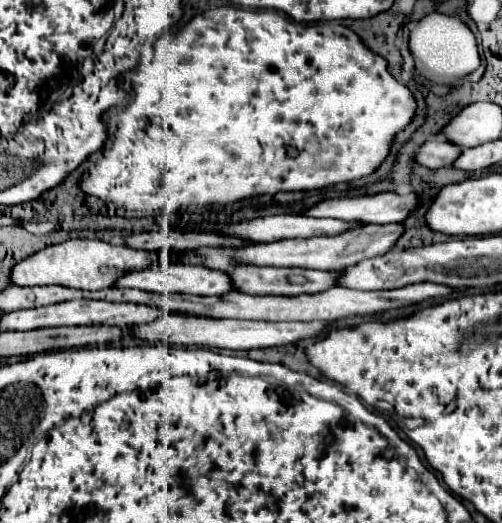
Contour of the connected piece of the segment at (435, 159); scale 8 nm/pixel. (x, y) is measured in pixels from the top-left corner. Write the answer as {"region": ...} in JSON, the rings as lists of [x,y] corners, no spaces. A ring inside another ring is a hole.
{"region":[[[429,137],[417,153],[417,163],[425,165],[429,169],[451,167],[455,163],[455,159],[459,159],[459,153],[461,153],[459,145],[453,145],[449,141],[441,141],[437,137]]]}

